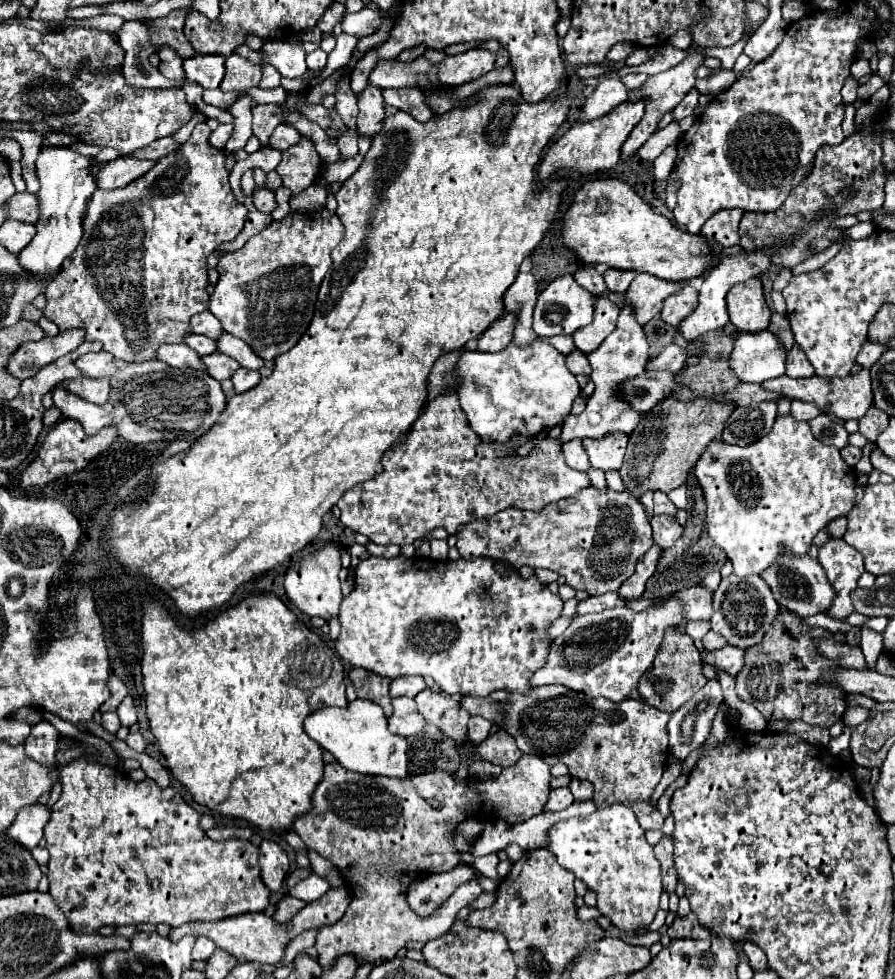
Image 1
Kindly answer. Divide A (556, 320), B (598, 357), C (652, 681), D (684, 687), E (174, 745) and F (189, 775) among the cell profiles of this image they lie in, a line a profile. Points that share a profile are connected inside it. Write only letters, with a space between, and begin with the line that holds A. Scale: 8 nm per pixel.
A
B
C D
E F

